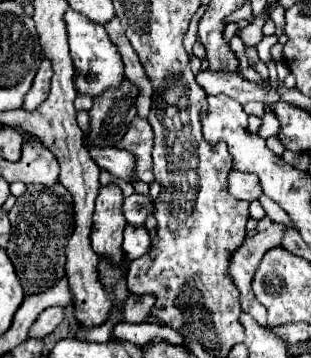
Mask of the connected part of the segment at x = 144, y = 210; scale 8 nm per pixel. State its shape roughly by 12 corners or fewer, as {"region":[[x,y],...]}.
{"region":[[149,194],[123,200],[123,214],[131,226],[143,226],[153,216]]}

